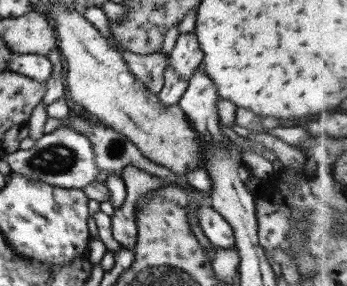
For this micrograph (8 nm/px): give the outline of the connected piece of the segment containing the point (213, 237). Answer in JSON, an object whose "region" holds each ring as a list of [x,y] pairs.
{"region":[[[198,206],[195,212],[203,235],[212,246],[227,252],[235,248],[232,227],[220,213],[208,206]]]}

